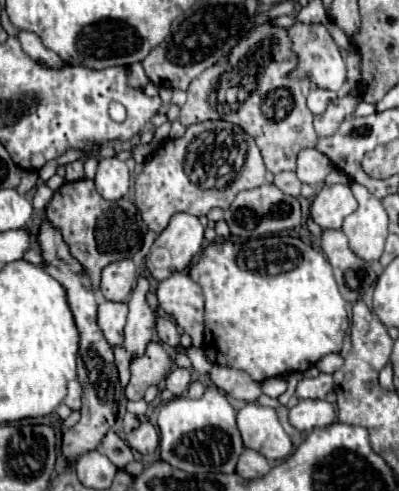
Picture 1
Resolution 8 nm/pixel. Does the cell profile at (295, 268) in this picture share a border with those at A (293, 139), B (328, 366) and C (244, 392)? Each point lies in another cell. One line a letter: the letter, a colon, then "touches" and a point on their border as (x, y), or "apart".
A: apart
B: touches (325, 355)
C: touches (239, 370)

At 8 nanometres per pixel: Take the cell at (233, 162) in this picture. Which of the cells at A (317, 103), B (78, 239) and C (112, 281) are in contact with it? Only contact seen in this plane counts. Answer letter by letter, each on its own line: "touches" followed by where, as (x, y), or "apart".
A: apart
B: touches (139, 213)
C: apart

